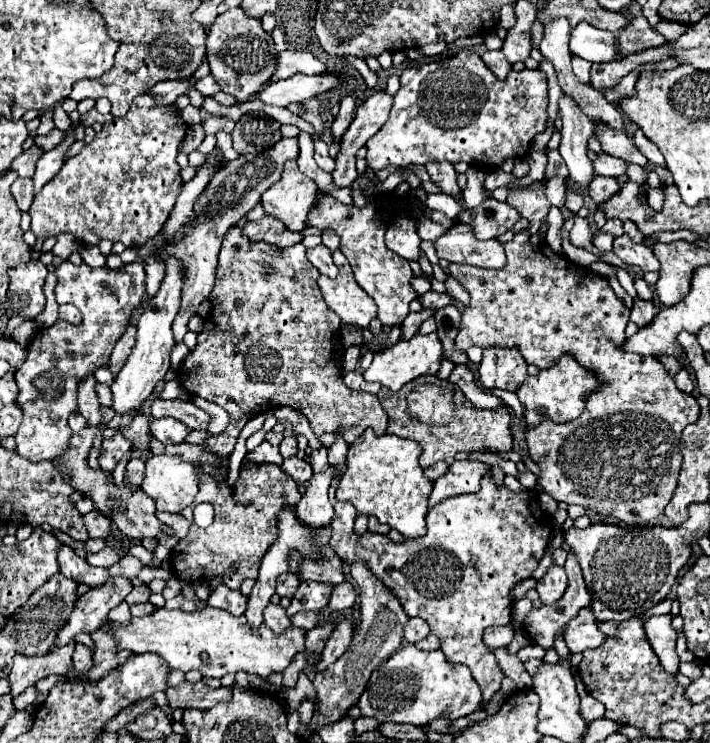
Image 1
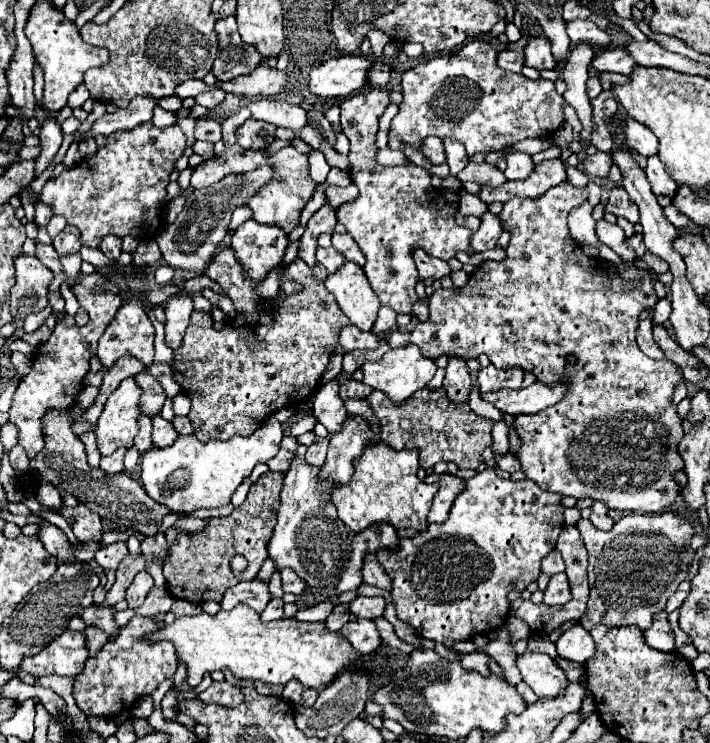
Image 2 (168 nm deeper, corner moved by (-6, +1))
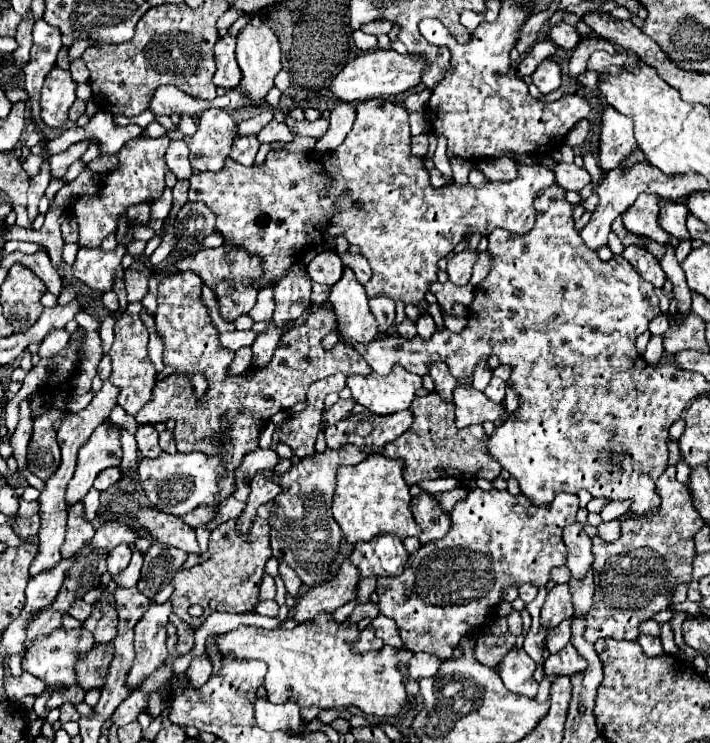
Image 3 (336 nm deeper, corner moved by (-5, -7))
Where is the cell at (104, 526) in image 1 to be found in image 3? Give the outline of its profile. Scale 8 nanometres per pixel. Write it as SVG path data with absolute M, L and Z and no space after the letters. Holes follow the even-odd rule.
M75 504L69 512L69 520L67 520L67 536L65 542L61 546L61 556L73 556L87 540L91 540L91 536L95 534L91 522L83 520L83 506Z

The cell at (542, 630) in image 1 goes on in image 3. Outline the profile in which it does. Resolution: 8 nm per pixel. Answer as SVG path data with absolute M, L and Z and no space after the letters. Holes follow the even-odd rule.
M573 522L563 530L563 540L567 546L567 568L575 578L583 578L593 564L591 538L583 532L579 522Z

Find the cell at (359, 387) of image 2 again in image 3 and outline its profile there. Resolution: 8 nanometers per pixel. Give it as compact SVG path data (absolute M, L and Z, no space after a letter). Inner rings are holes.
M339 400L337 404L329 406L329 408L325 410L325 416L323 416L325 426L333 426L333 424L337 424L339 420L343 420L343 418L351 412L353 404L355 404L353 400Z

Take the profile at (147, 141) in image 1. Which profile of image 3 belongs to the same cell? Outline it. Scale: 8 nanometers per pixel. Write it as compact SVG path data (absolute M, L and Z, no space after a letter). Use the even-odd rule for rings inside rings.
M133 138L119 150L119 168L105 176L101 186L101 196L81 196L73 204L73 218L79 222L79 246L97 248L101 240L117 230L119 216L133 204L147 202L147 198L159 198L165 190L165 172L169 170L165 164L165 150L169 148L169 138Z

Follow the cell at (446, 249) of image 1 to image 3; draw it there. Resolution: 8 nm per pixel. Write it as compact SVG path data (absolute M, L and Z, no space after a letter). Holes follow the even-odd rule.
M385 98L365 100L363 104L357 104L357 120L353 130L333 152L293 154L281 148L271 150L263 166L249 168L229 158L219 172L201 172L191 176L189 200L203 202L211 208L211 212L215 212L215 230L223 236L227 246L243 248L245 252L261 258L263 278L253 280L253 288L257 290L277 284L287 274L291 264L299 262L308 247L343 234L349 244L361 248L361 254L371 264L373 275L364 285L369 298L387 296L391 300L419 306L419 310L427 314L425 294L437 280L439 258L447 256L461 240L465 240L465 236L477 232L474 230L475 224L480 223L481 236L488 236L496 228L503 228L515 236L527 234L535 222L533 198L541 188L555 184L555 176L541 164L519 164L517 178L511 182L485 182L481 188L453 182L451 186L433 188L423 158L411 154L409 140L409 116L401 106ZM355 202L361 202L361 206L355 208Z

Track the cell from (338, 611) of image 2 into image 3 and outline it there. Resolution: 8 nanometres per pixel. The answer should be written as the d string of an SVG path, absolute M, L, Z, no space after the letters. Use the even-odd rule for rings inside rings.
M367 602L367 604L357 604L353 614L351 614L351 622L361 622L363 618L375 618L379 614L379 606L373 604L373 602Z

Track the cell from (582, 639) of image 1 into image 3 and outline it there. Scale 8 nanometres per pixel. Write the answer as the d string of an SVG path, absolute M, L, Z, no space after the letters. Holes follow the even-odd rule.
M567 644L563 650L559 650L557 654L549 656L543 664L543 672L545 676L571 676L575 672L583 672L583 668L587 668L587 662L583 662L583 658L577 654L577 650Z

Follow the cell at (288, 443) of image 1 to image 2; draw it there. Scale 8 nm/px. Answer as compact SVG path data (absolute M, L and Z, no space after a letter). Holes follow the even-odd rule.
M280 450L270 462L268 462L268 466L270 466L270 470L276 470L276 472L286 472L288 468L290 468L290 462L294 460L294 452L290 452L290 450Z

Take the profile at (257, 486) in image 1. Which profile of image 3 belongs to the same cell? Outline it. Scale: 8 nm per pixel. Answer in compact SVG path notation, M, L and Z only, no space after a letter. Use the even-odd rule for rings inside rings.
M263 504L257 512L257 518L255 518L255 524L251 528L251 532L247 536L237 536L235 534L235 520L229 520L225 524L221 524L219 528L215 528L211 532L211 538L209 538L209 560L205 560L203 564L199 566L193 566L191 570L179 570L173 578L173 586L175 586L175 592L171 596L171 602L173 602L173 612L183 620L187 622L193 630L197 630L203 620L207 620L207 616L213 614L213 610L217 612L235 612L235 614L245 614L245 612L253 612L255 606L257 606L257 598L259 598L259 584L261 584L261 576L265 572L265 562L271 558L271 548L269 548L269 524L267 524L267 518L269 518L269 512L271 512L271 504ZM187 604L201 604L203 606L203 616L201 618L191 618L187 614Z

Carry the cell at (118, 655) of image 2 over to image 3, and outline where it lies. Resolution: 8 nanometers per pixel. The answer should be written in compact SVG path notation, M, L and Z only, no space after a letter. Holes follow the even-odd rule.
M171 600L163 604L151 604L149 610L135 626L135 664L127 676L129 686L141 684L147 676L151 676L165 660L167 660L167 646L165 646L165 624L171 614Z

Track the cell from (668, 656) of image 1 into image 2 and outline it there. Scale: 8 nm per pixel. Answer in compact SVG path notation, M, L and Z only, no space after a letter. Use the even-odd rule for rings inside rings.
M662 610L654 616L652 626L644 632L644 640L650 648L660 652L674 652L674 632L668 624L668 612Z

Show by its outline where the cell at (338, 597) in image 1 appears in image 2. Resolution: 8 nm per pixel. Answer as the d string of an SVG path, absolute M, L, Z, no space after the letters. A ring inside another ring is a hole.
M356 596L348 606L350 606L350 612L352 612L352 614L358 614L360 618L372 620L372 618L378 618L378 616L384 614L386 602L384 602L384 598L380 598L380 596L376 596L376 598Z

